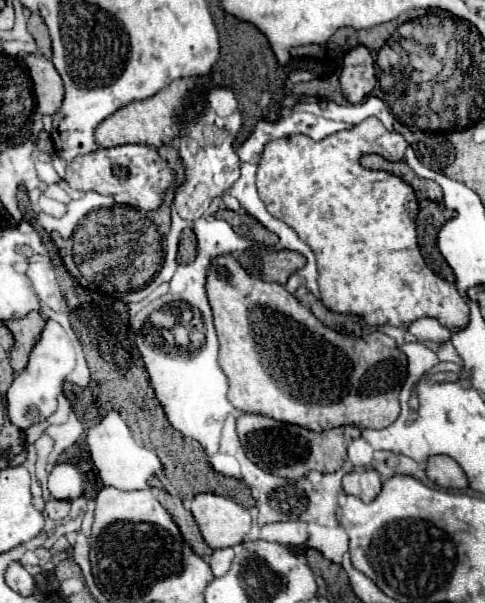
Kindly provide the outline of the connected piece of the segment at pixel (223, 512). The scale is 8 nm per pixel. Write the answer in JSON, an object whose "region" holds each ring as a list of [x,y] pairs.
{"region":[[[195,495],[195,499],[191,501],[191,513],[205,543],[209,543],[211,549],[233,547],[251,529],[249,511],[221,495]]]}

